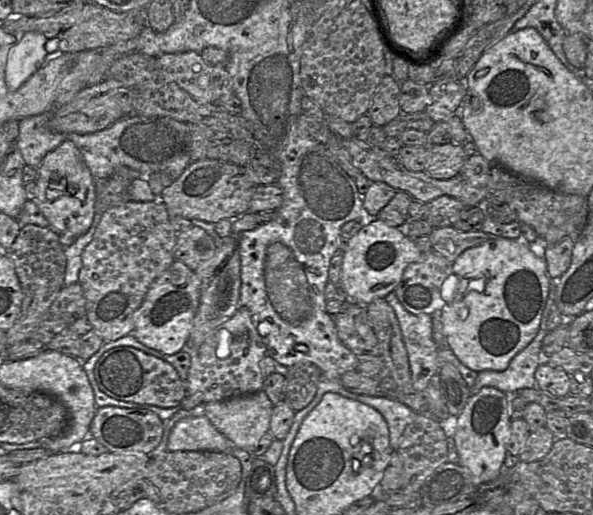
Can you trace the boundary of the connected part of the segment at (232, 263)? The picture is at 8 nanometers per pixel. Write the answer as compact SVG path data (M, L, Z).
M246 212L232 221L232 234L218 244L215 254L204 261L195 273L200 281L200 300L194 318L193 328L187 340L187 347L199 347L215 330L230 319L240 307L240 254L238 250L238 236L245 231L251 231L259 225L256 213Z

